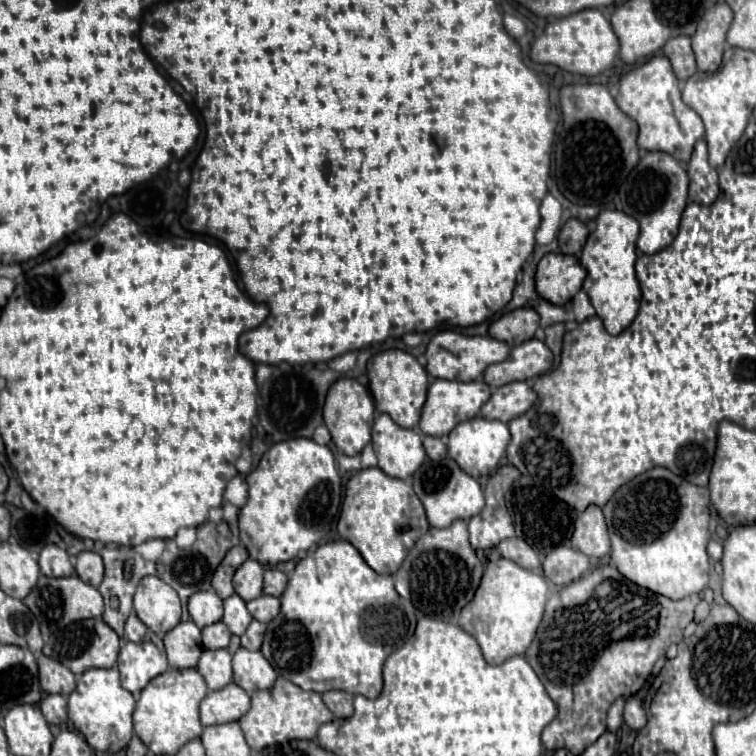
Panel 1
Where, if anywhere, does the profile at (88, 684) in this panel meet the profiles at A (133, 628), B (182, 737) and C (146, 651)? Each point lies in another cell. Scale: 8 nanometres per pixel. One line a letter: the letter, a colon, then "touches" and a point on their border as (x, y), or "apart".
A: apart
B: touches (132, 715)
C: touches (123, 686)

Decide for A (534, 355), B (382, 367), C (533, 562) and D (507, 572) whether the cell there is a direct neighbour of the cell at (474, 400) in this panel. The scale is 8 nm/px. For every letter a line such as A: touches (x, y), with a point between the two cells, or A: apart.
A: touches (486, 383)
B: touches (423, 404)
C: apart
D: apart

